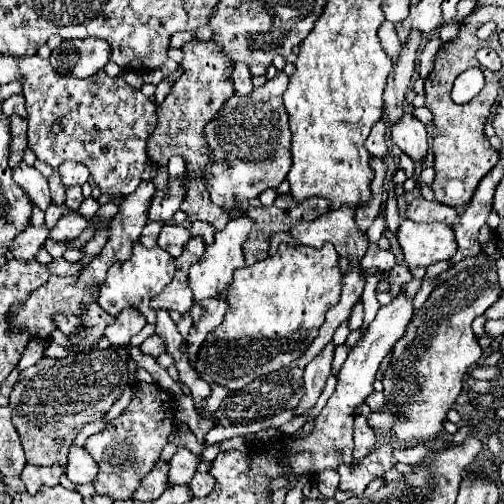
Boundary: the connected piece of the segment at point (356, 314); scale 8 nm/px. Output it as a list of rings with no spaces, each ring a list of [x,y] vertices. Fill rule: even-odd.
[[[356,303],[352,309],[352,315],[350,315],[350,331],[360,329],[362,321],[364,321],[364,309],[362,309],[362,303]]]

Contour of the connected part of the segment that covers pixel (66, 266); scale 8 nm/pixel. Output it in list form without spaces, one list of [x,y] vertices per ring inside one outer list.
[[[52,259],[46,267],[50,275],[78,275],[78,271],[82,269],[80,263],[70,263],[66,259]]]

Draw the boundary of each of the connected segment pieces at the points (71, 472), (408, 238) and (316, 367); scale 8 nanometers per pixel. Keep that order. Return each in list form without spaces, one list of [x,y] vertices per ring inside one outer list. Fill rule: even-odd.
[[[70,447],[66,475],[74,485],[92,485],[98,475],[98,463],[80,447]]]
[[[402,221],[396,237],[410,269],[428,267],[432,263],[450,259],[450,255],[456,251],[454,231],[444,223]]]
[[[330,341],[322,353],[318,357],[314,357],[308,365],[306,365],[306,371],[304,371],[304,395],[296,407],[296,415],[308,411],[314,407],[314,403],[318,401],[324,385],[326,385],[326,379],[332,371],[332,361],[334,361],[334,343]]]

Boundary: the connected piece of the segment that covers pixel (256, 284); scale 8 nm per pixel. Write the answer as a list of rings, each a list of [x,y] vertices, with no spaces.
[[[330,243],[322,249],[306,247],[306,245],[282,245],[274,257],[266,257],[252,267],[242,267],[234,271],[234,279],[224,291],[224,299],[228,301],[228,311],[224,321],[210,331],[210,337],[198,349],[198,359],[194,363],[194,371],[208,385],[224,385],[230,391],[238,391],[252,383],[258,377],[270,375],[306,351],[306,347],[318,335],[318,327],[322,325],[324,313],[338,303],[342,273],[338,267],[338,253]]]

